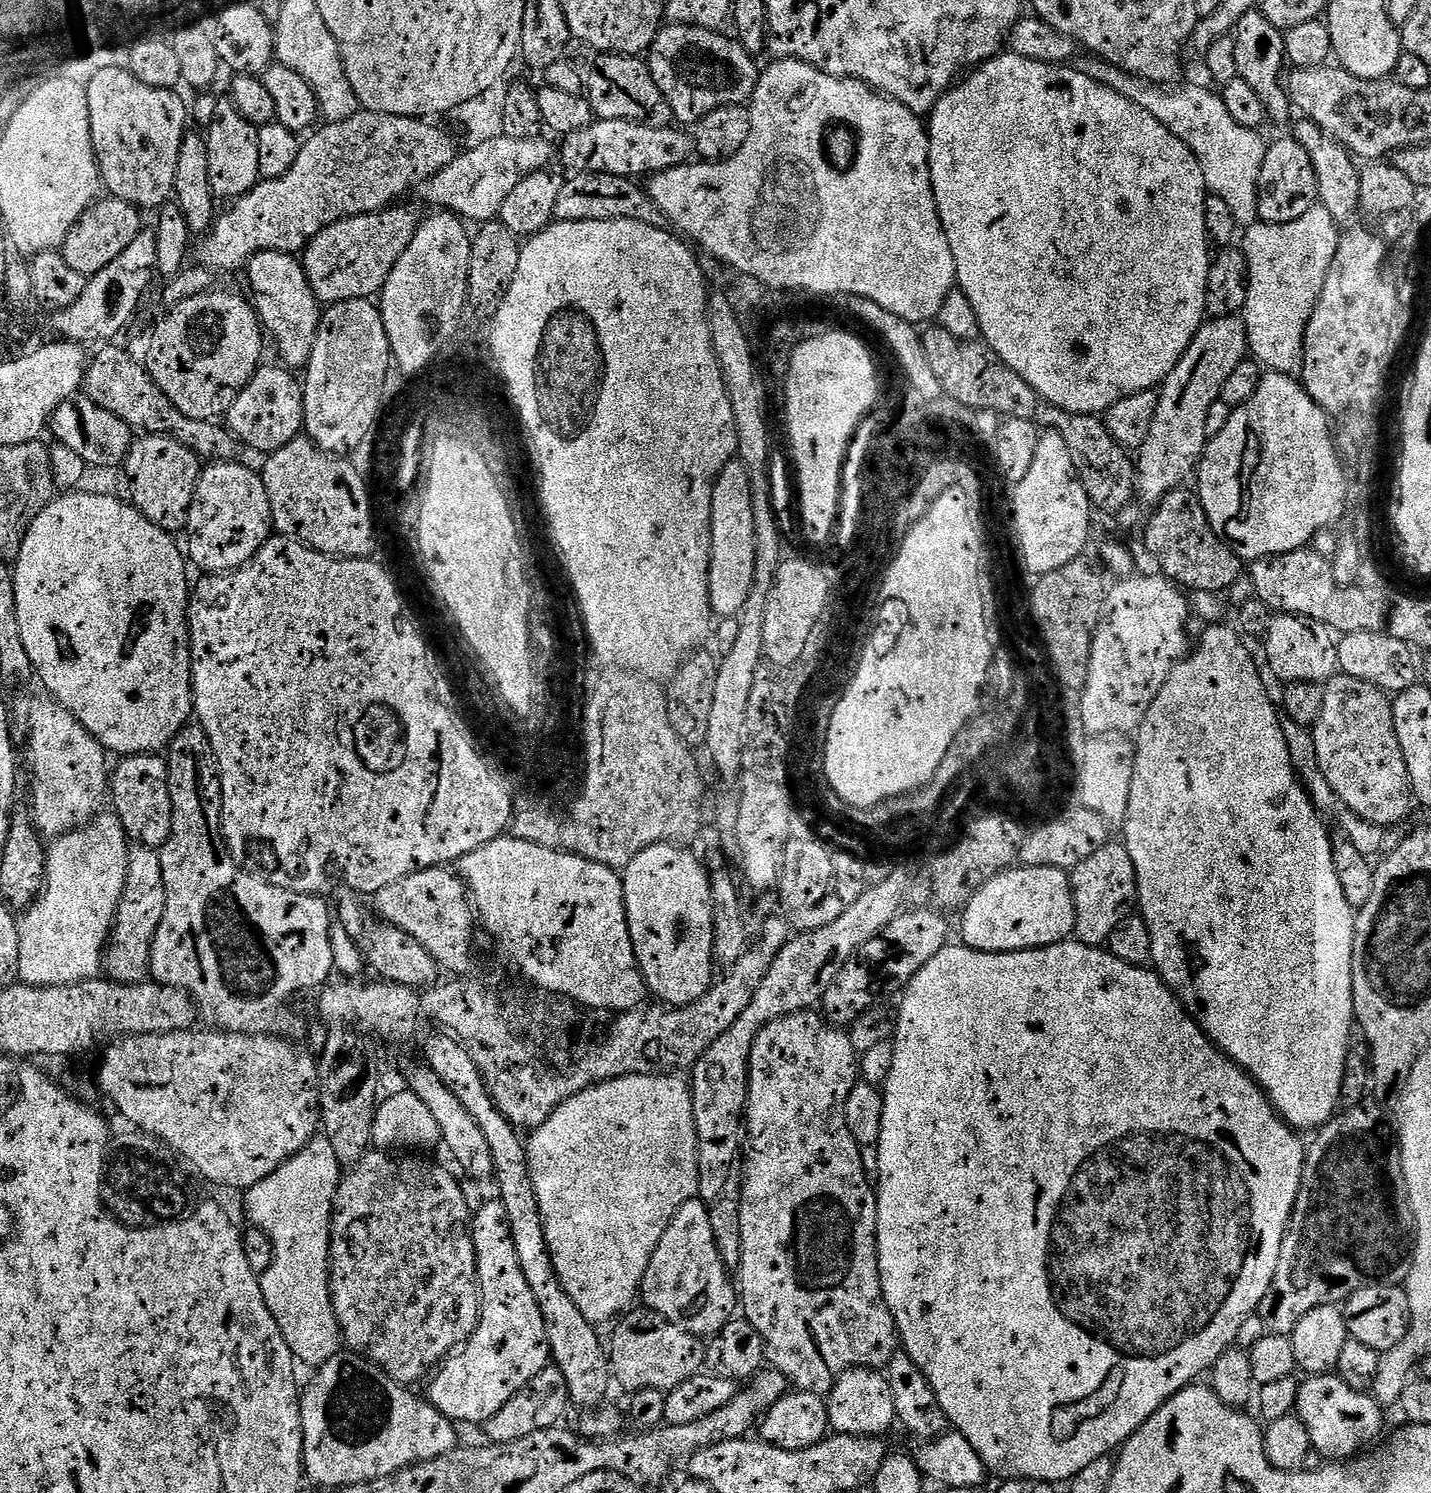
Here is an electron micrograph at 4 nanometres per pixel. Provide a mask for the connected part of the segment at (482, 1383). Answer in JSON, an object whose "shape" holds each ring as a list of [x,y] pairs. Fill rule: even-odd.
{"shape":[[[481,1260],[477,1261],[477,1287],[480,1297],[480,1319],[476,1331],[455,1354],[449,1355],[439,1365],[436,1377],[428,1388],[426,1399],[435,1406],[445,1418],[453,1422],[483,1425],[514,1394],[518,1394],[546,1367],[546,1336],[542,1331],[540,1308],[532,1296],[523,1272],[515,1277],[498,1278],[498,1268],[488,1268]]]}

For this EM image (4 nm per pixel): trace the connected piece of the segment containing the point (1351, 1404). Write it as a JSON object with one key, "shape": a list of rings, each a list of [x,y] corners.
{"shape":[[[1336,1374],[1309,1375],[1304,1381],[1296,1389],[1294,1412],[1309,1432],[1311,1447],[1332,1462],[1347,1461],[1367,1449],[1380,1432],[1381,1405],[1367,1391],[1352,1389]]]}

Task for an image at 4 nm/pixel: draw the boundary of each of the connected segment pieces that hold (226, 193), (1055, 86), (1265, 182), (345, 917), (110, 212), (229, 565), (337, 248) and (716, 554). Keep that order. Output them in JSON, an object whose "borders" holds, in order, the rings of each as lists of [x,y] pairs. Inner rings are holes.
{"borders":[[[[231,99],[216,101],[216,116],[206,128],[208,141],[208,174],[213,197],[235,202],[260,180],[258,170],[258,128],[239,114]]],[[[1015,54],[1004,55],[984,61],[967,79],[949,88],[937,100],[930,115],[927,117],[928,169],[932,179],[938,218],[940,219],[940,225],[944,228],[946,242],[950,242],[950,254],[954,254],[957,285],[963,289],[970,306],[973,307],[973,312],[977,318],[979,335],[982,337],[983,343],[990,349],[991,355],[1010,370],[1020,375],[1044,402],[1078,415],[1096,416],[1097,414],[1104,414],[1107,413],[1110,406],[1114,406],[1114,402],[1118,402],[1130,394],[1146,392],[1163,385],[1165,378],[1174,370],[1176,362],[1182,358],[1182,354],[1190,346],[1190,342],[1196,336],[1196,331],[1200,329],[1202,317],[1206,312],[1204,299],[1208,293],[1208,267],[1210,265],[1210,245],[1206,232],[1206,214],[1204,213],[1204,200],[1208,192],[1206,178],[1202,174],[1202,166],[1196,161],[1196,156],[1191,150],[1173,132],[1166,130],[1166,126],[1162,126],[1162,122],[1158,122],[1154,118],[1154,114],[1150,114],[1146,110],[1142,110],[1142,106],[1130,102],[1130,98],[1122,98],[1122,94],[1118,94],[1114,90],[1110,90],[1106,86],[1086,78],[1086,74],[1076,71],[1075,67],[1043,64],[1037,60],[1022,58]]],[[[1293,138],[1267,145],[1256,186],[1256,215],[1265,224],[1285,224],[1302,218],[1306,210],[1317,207],[1317,184],[1314,166],[1306,150]]],[[[352,902],[341,904],[337,921],[340,921],[346,932],[357,942],[370,970],[374,970],[383,981],[399,987],[422,988],[437,981],[440,967],[436,960],[419,942],[410,935],[385,922],[367,920],[363,910]],[[436,978],[436,979],[435,979]]],[[[115,198],[97,199],[80,215],[78,222],[74,222],[74,226],[66,234],[62,245],[66,266],[78,270],[78,274],[85,278],[95,276],[97,272],[110,266],[110,262],[114,262],[114,258],[118,258],[118,254],[122,254],[122,250],[126,250],[126,246],[134,242],[134,238],[138,238],[142,231],[140,216],[141,209],[132,204]]],[[[209,463],[196,483],[186,525],[186,556],[204,574],[227,574],[244,567],[274,532],[263,475],[236,463]]],[[[389,206],[383,211],[334,222],[308,241],[302,252],[302,271],[321,305],[366,300],[383,289],[422,219],[414,209],[398,207]]],[[[729,462],[712,485],[710,551],[706,556],[709,609],[720,618],[735,617],[746,602],[757,571],[755,536],[752,530],[751,484],[742,463]]]]}

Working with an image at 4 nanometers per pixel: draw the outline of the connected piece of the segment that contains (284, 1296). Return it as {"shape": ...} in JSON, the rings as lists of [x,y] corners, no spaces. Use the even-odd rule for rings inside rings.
{"shape":[[[313,1138],[308,1141],[300,1152],[295,1152],[285,1164],[280,1164],[276,1170],[270,1173],[266,1178],[262,1178],[262,1182],[258,1182],[252,1188],[247,1189],[243,1193],[244,1196],[244,1212],[248,1215],[248,1220],[253,1229],[260,1229],[268,1236],[269,1242],[272,1244],[272,1264],[265,1272],[259,1273],[260,1293],[266,1302],[266,1306],[270,1310],[270,1314],[274,1318],[274,1322],[278,1322],[280,1333],[284,1335],[285,1342],[290,1346],[293,1357],[297,1361],[300,1360],[304,1364],[313,1364],[319,1366],[325,1364],[331,1356],[337,1355],[342,1348],[342,1337],[340,1335],[340,1326],[336,1322],[336,1316],[332,1313],[332,1299],[330,1297],[330,1247],[332,1245],[332,1202],[336,1196],[336,1186],[342,1176],[342,1165],[336,1160],[335,1152],[331,1148],[328,1139]]]}

